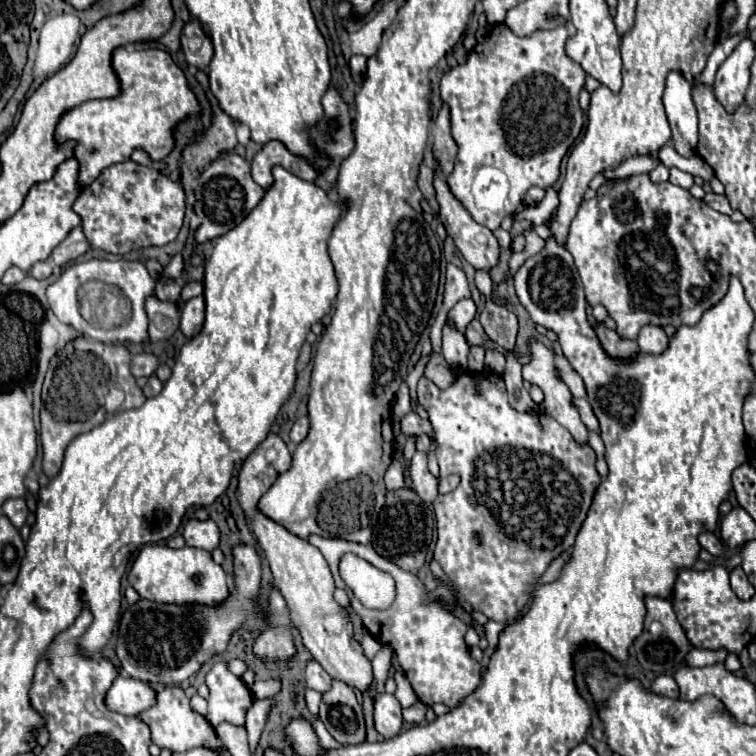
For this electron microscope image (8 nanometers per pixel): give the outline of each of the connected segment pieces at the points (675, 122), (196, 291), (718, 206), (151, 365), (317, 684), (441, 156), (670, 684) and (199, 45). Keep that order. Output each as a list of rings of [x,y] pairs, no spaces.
[[[671,72],[667,76],[663,106],[673,130],[673,148],[681,156],[695,156],[697,110],[691,96],[691,82],[685,80],[679,72]]]
[[[189,282],[189,284],[183,288],[183,294],[181,294],[177,302],[179,313],[181,314],[181,308],[189,298],[201,296],[201,294],[203,294],[203,282]]]
[[[707,194],[703,200],[705,200],[713,210],[719,210],[719,212],[725,214],[725,216],[731,216],[731,214],[733,214],[733,208],[729,206],[729,200],[727,200],[725,196],[719,196],[719,194]]]
[[[145,352],[143,354],[137,354],[131,360],[131,374],[135,378],[151,376],[157,370],[157,364],[159,364],[159,360],[153,354],[145,354]]]
[[[309,660],[307,668],[305,668],[305,680],[307,686],[317,690],[317,692],[327,692],[331,688],[331,676],[321,668],[321,664],[317,660]]]
[[[443,104],[437,120],[431,126],[431,148],[433,148],[433,156],[437,160],[437,166],[439,166],[439,174],[443,178],[447,178],[453,170],[453,162],[457,156],[457,144],[451,136],[451,130],[449,130],[449,108],[447,108],[447,104]]]
[[[659,676],[653,686],[651,686],[651,692],[655,694],[663,694],[667,698],[679,698],[679,686],[675,684],[675,680],[671,676]]]
[[[191,20],[183,28],[181,48],[183,48],[183,54],[185,54],[189,66],[195,66],[199,70],[207,70],[207,66],[213,58],[213,44],[197,20]]]

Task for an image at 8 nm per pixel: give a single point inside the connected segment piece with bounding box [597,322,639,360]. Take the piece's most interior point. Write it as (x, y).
(613, 344)

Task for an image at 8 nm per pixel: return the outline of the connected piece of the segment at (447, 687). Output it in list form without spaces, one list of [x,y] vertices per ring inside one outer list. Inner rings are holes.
[[[311,536],[309,544],[319,548],[319,552],[325,556],[325,560],[331,568],[331,574],[335,578],[335,584],[349,594],[351,606],[361,616],[367,632],[371,636],[375,636],[379,642],[385,642],[393,648],[401,668],[405,670],[407,680],[411,682],[417,698],[423,704],[431,706],[435,702],[441,702],[449,708],[457,708],[471,692],[475,692],[475,688],[481,684],[481,676],[479,676],[479,662],[471,658],[469,646],[465,644],[465,638],[463,638],[467,632],[467,624],[463,620],[459,620],[453,612],[443,608],[439,602],[425,602],[427,600],[425,584],[415,574],[405,572],[397,564],[381,558],[369,544],[365,546],[365,544],[347,542],[341,538],[327,540],[321,536]],[[345,552],[353,552],[353,554],[361,556],[363,560],[369,560],[369,564],[373,564],[375,568],[385,570],[393,576],[393,580],[397,584],[397,598],[391,608],[369,610],[363,604],[359,604],[359,600],[355,600],[355,596],[345,588],[345,582],[341,580],[339,568],[337,568],[339,560]]]

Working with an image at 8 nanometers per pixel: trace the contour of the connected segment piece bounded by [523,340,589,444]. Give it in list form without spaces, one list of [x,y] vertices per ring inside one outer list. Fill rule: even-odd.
[[[529,340],[527,346],[529,346],[529,358],[531,360],[523,366],[523,378],[543,390],[545,400],[541,404],[541,412],[547,414],[547,416],[551,416],[551,418],[555,418],[563,428],[567,428],[571,432],[571,436],[577,440],[577,444],[589,444],[589,430],[587,430],[587,426],[579,418],[579,412],[577,412],[577,408],[573,404],[573,394],[567,388],[567,384],[557,376],[555,352],[551,348],[547,348],[545,344],[537,342],[537,340]]]

